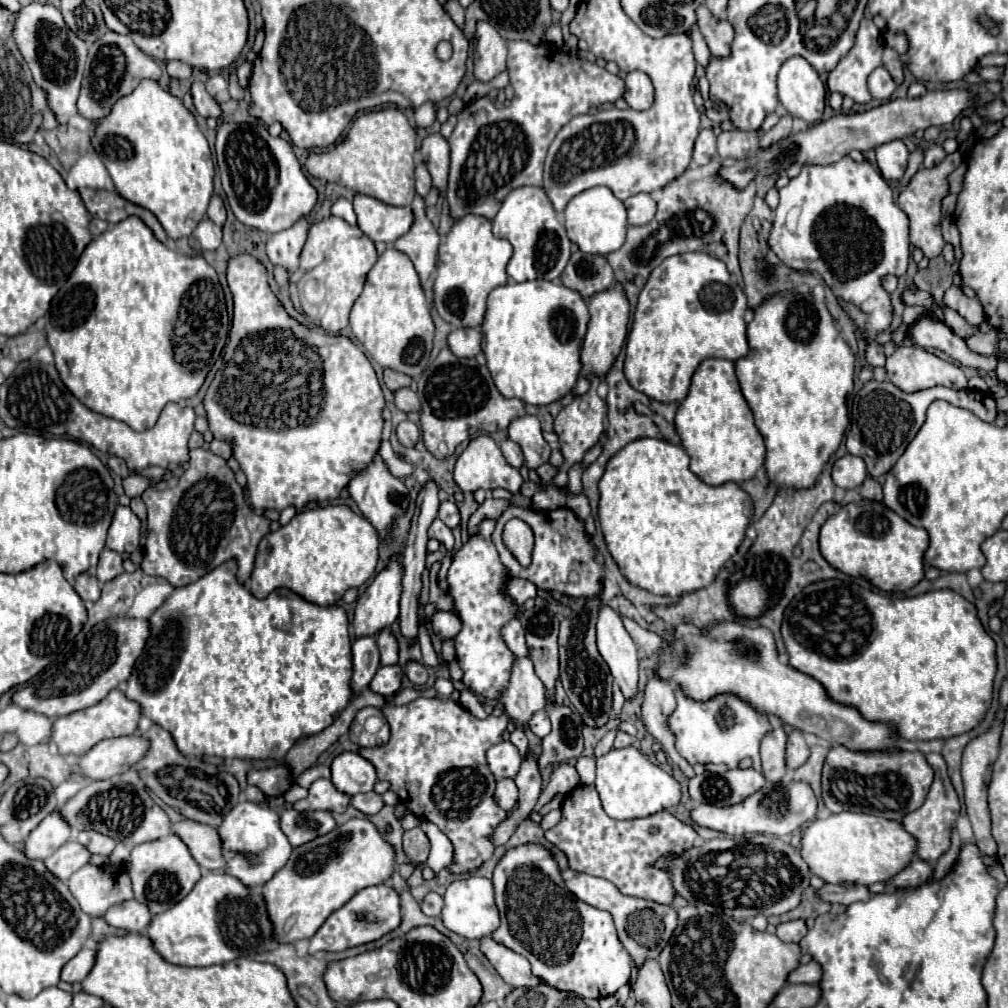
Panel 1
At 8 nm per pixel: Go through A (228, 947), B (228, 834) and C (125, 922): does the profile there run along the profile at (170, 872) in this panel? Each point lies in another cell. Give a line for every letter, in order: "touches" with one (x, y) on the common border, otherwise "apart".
A: touches (179, 900)
B: apart
C: touches (145, 905)

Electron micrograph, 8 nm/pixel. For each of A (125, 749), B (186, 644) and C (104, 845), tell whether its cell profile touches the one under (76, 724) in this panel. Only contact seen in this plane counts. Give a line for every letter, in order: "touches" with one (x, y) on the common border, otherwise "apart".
A: touches (109, 738)
B: touches (133, 700)
C: apart

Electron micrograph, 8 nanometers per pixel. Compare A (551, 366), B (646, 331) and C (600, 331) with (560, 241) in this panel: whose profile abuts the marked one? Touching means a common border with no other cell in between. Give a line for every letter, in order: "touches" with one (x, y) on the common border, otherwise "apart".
A: touches (534, 279)
B: apart
C: apart

